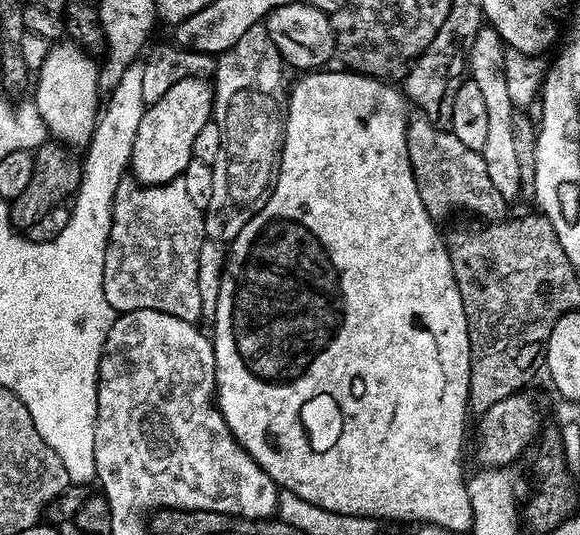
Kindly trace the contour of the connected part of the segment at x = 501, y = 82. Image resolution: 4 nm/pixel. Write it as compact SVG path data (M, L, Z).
M483 25L476 33L476 41L468 52L468 75L480 89L480 97L484 97L486 106L488 129L481 153L484 165L488 165L488 177L492 177L492 185L497 194L502 194L506 199L514 199L522 187L524 176L520 169L520 157L516 157L516 144L512 138L512 117L516 108L512 97L508 97L506 53L507 48L502 38L494 32L494 28Z

